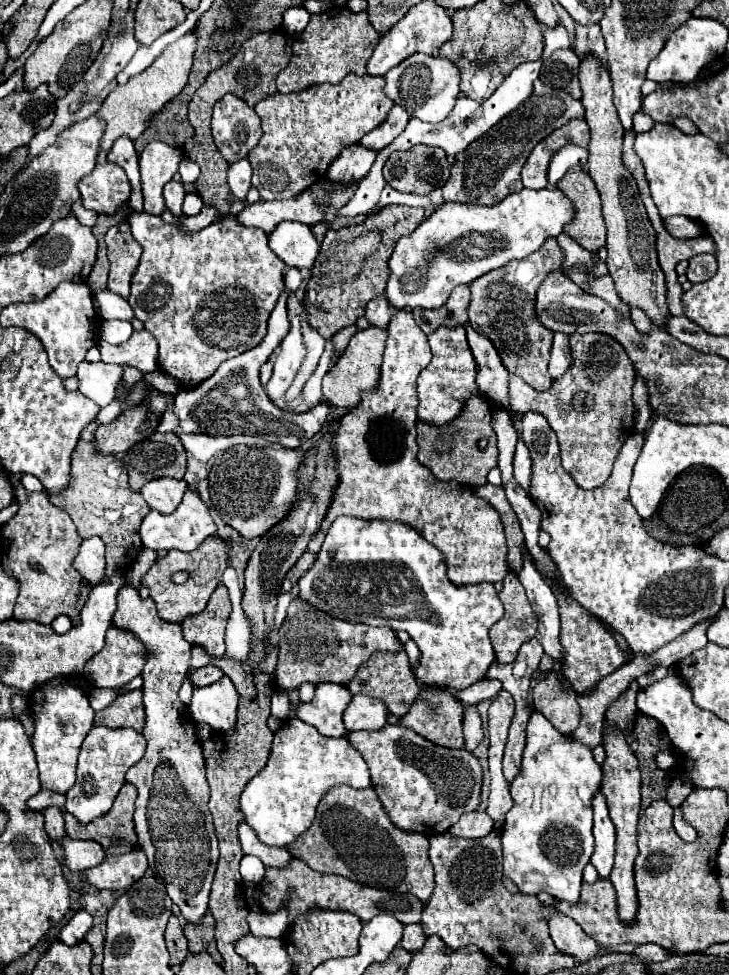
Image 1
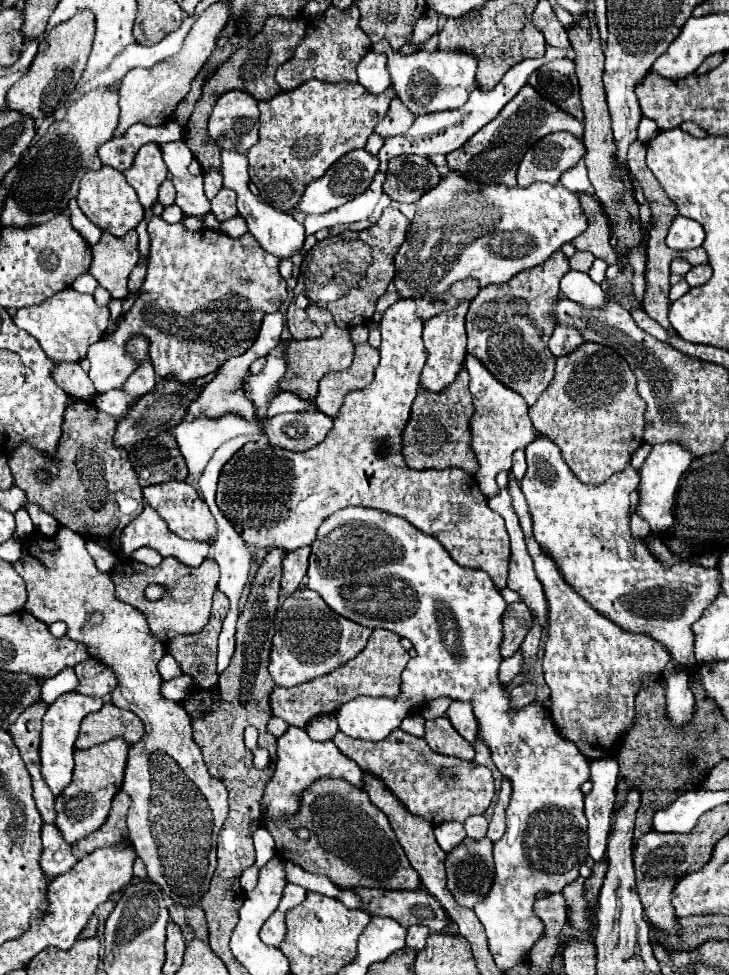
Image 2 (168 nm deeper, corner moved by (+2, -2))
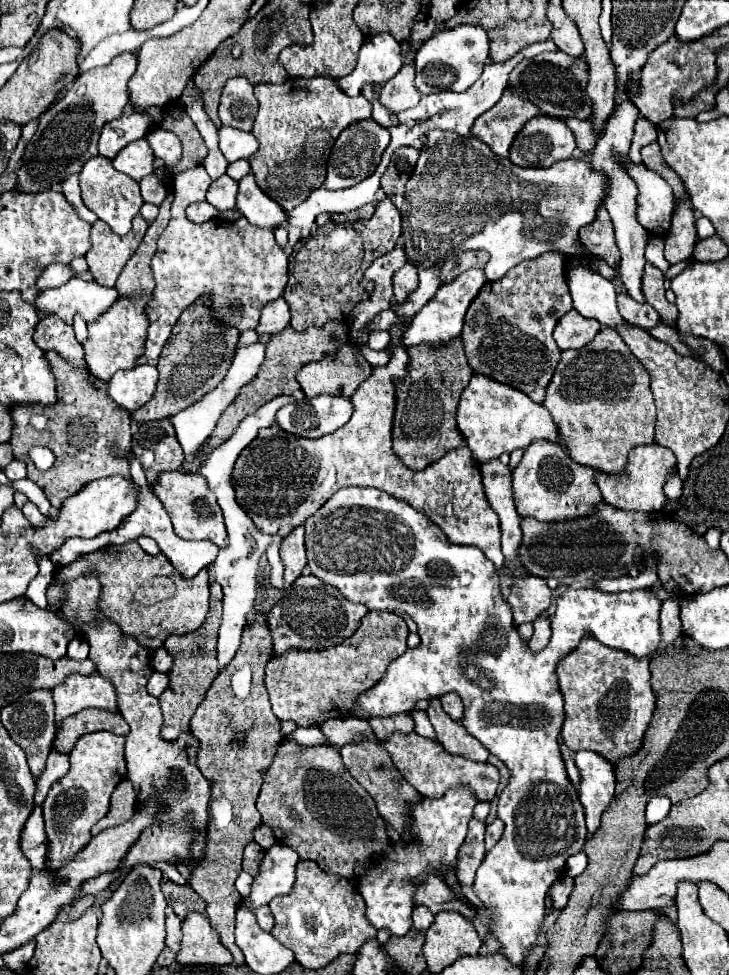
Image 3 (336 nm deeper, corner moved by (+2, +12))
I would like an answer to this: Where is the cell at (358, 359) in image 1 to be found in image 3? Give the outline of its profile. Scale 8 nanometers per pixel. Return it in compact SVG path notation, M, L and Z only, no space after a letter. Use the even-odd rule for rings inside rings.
M346 343L340 347L340 353L336 353L336 357L324 357L322 361L312 361L304 365L304 369L300 369L296 379L308 399L318 397L318 395L340 395L340 397L350 399L356 387L372 373L372 369L374 367L362 357L360 345Z

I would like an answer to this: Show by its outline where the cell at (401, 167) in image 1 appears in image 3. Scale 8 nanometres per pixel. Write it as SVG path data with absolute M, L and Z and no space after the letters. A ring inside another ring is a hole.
M400 147L392 155L392 161L382 175L382 189L388 197L392 195L404 195L404 185L412 177L412 171L416 167L416 161L420 157L420 151L414 147Z

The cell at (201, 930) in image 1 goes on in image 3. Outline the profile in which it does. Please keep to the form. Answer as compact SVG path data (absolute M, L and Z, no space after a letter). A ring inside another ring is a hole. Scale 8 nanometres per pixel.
M162 883L162 891L166 895L168 905L174 909L174 913L184 919L186 913L190 911L200 911L204 913L206 903L204 899L200 899L200 895L196 895L196 891L190 885L178 885L178 883Z

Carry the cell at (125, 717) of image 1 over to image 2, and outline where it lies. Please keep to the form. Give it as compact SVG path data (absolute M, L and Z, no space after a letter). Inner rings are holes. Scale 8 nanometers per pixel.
M106 703L100 711L90 713L82 721L74 749L90 749L92 745L100 745L116 737L122 737L132 745L140 741L142 735L144 727L140 725L140 719L132 711L124 711L112 703Z

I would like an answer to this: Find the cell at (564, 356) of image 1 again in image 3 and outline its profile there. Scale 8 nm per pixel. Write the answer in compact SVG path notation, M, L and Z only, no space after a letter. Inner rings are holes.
M576 309L568 311L554 327L554 341L562 351L580 349L594 339L594 335L602 329L600 321L582 317Z

